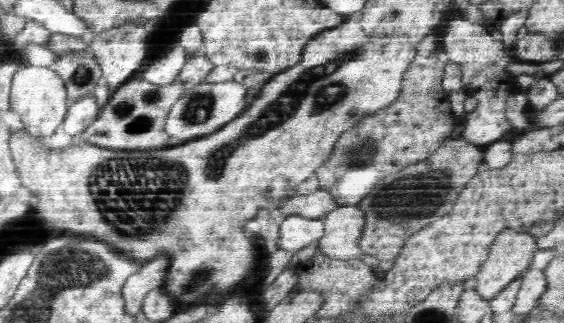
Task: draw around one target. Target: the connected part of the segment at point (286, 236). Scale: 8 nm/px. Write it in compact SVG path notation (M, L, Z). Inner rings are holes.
M298 213L286 216L279 225L277 249L296 252L315 240L320 240L324 231L321 219L308 219Z

